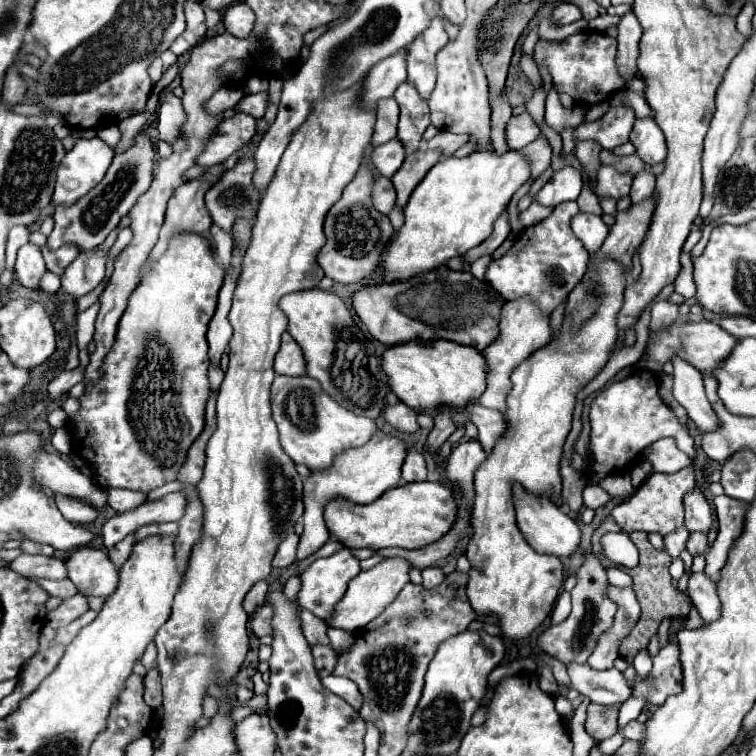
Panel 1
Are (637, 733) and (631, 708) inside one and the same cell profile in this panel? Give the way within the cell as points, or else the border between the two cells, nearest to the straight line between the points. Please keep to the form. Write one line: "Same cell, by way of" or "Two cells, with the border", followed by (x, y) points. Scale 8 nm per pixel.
Two cells, with the border (623, 731), (623, 729), (630, 722), (632, 722), (632, 720), (637, 719)

